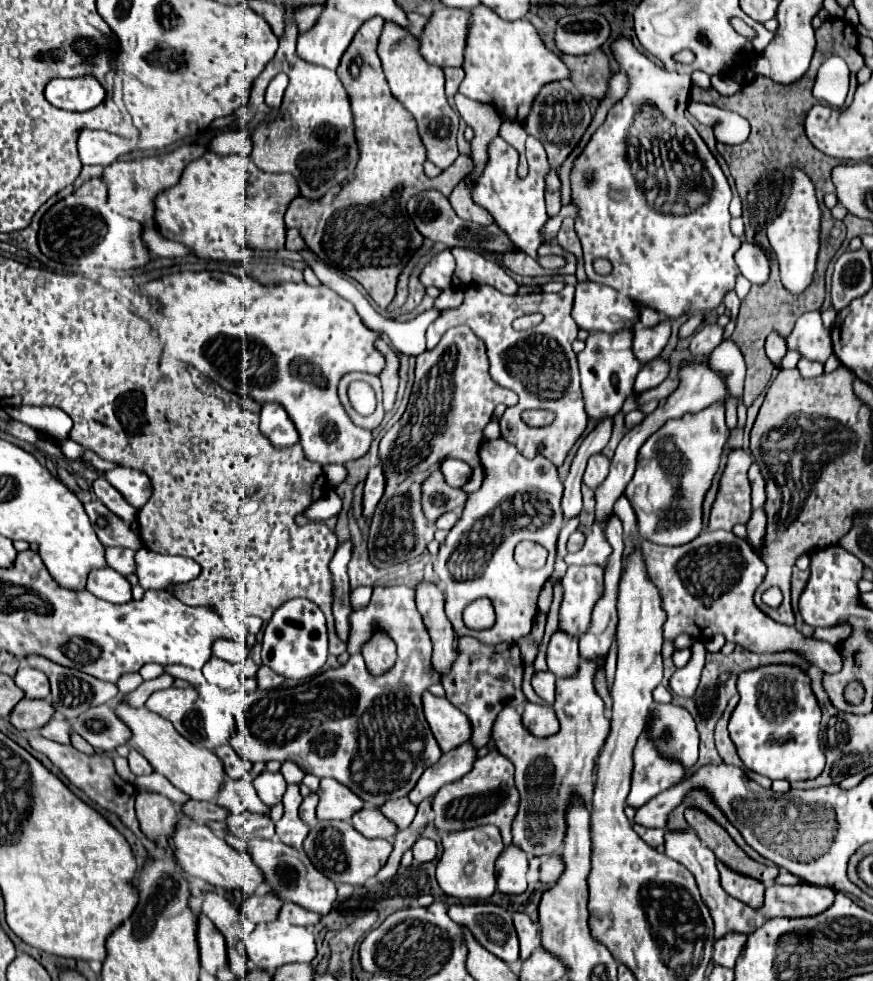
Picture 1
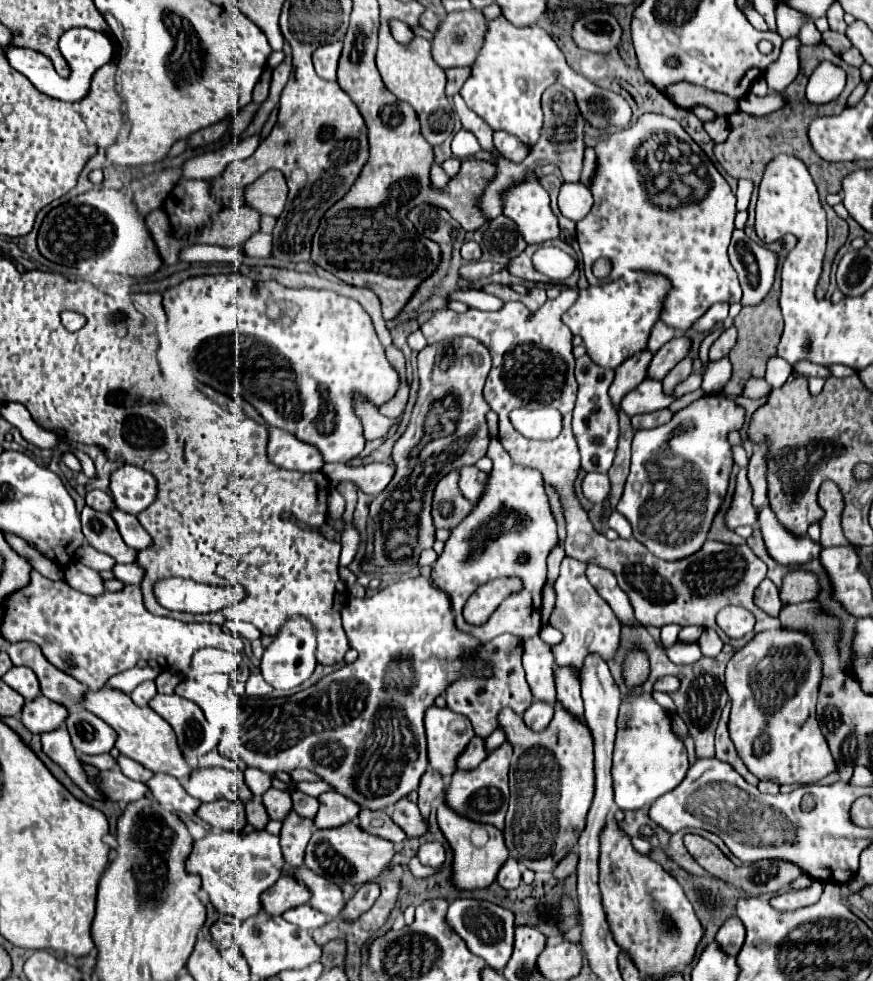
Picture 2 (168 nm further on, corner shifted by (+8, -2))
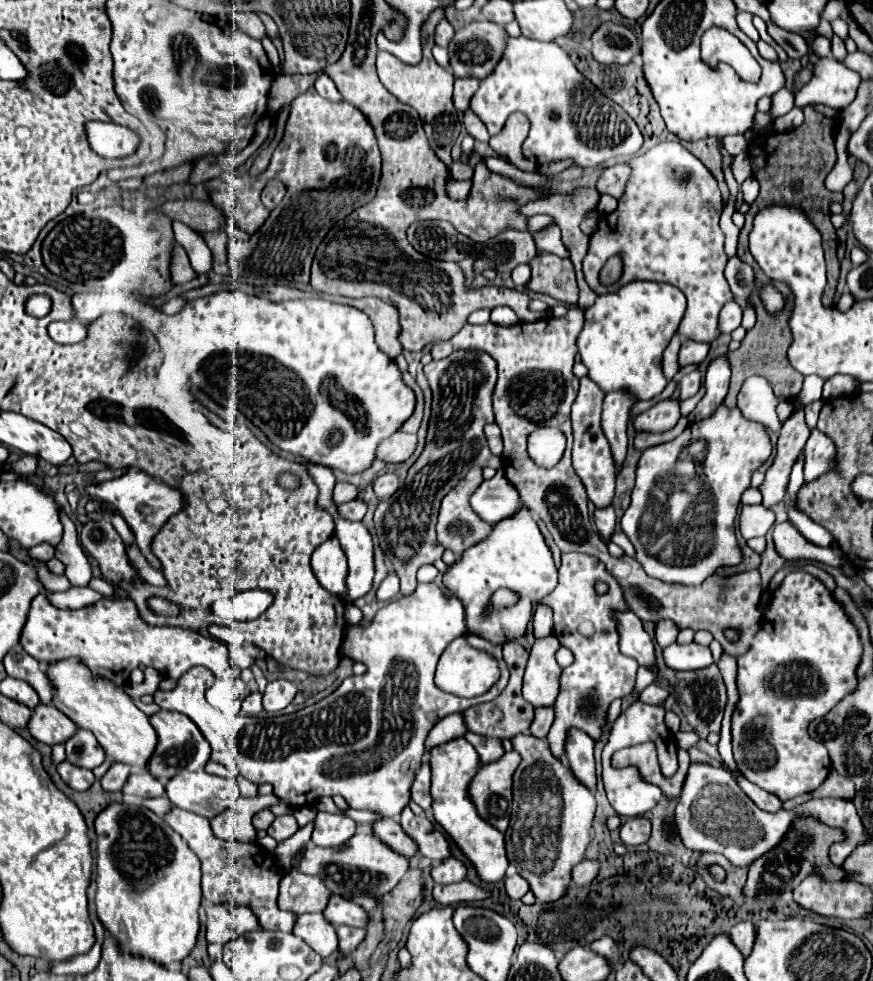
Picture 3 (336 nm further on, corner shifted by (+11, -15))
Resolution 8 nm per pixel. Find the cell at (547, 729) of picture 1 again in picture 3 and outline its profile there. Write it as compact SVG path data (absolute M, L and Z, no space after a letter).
M535 708L535 720L529 728L531 736L537 736L537 738L545 738L551 724L553 724L553 708Z

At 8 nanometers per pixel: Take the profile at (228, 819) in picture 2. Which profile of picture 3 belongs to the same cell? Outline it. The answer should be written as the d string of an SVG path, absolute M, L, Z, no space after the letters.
M274 794L260 795L255 798L239 798L231 808L221 812L211 820L213 834L223 840L235 840L235 842L253 842L255 840L255 828L251 824L251 818L255 812L280 804Z

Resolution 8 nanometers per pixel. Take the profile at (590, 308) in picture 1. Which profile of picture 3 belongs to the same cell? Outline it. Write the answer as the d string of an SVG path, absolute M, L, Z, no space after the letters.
M635 280L617 292L599 296L595 304L585 310L585 326L581 336L577 336L577 348L581 362L589 370L589 378L603 392L627 388L637 400L657 396L667 386L661 372L661 354L673 338L685 308L685 296L679 288L665 282Z

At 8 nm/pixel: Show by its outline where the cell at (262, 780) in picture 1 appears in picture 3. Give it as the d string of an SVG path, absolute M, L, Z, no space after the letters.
M281 814L281 816L275 816L267 834L273 836L277 842L281 842L281 840L287 840L289 836L293 836L297 832L297 828L299 826L297 826L297 820L293 814Z

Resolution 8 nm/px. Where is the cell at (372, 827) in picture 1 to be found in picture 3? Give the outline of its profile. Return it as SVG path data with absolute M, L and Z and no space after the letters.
M377 818L373 822L373 834L383 842L389 844L389 848L393 848L397 854L411 858L417 854L417 844L401 830L399 822L393 818Z

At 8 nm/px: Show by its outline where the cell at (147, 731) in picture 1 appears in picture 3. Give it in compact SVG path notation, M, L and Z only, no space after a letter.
M61 660L49 666L47 674L55 688L55 706L77 726L91 730L103 746L105 754L111 758L111 762L123 762L147 770L149 758L157 748L157 734L149 718L133 704L133 700L123 692L123 688L115 688L105 678L93 680L93 676L89 676L89 670L79 660Z

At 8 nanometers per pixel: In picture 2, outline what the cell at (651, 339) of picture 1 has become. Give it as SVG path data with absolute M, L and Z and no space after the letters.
M644 351L644 355L634 355L634 359L628 359L624 367L616 369L616 377L610 385L610 399L616 411L620 411L620 401L624 399L624 395L630 393L634 387L638 387L646 379L650 361L652 361L652 353Z

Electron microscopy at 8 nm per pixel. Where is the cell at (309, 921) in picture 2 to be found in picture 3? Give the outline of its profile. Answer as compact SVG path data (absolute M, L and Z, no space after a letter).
M301 914L293 926L293 934L305 940L321 958L327 958L337 950L335 928L321 914Z

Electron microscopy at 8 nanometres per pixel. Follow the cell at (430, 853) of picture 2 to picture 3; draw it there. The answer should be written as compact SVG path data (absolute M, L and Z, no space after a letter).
M445 858L441 862L435 862L431 868L431 878L437 884L453 884L453 882L461 882L465 878L467 870L463 866L463 862L455 860L455 858Z

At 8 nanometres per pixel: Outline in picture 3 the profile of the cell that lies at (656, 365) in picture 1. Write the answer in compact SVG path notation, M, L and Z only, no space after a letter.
M683 340L681 350L679 350L679 366L685 368L689 364L701 364L709 352L709 344L705 342L693 342L693 340Z

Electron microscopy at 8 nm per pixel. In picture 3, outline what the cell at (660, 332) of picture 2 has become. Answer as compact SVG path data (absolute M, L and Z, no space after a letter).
M675 334L673 340L667 344L667 348L665 348L665 352L663 352L663 372L665 372L665 378L667 378L667 380L671 380L671 378L679 372L679 366L677 366L679 346L681 346L681 336Z

